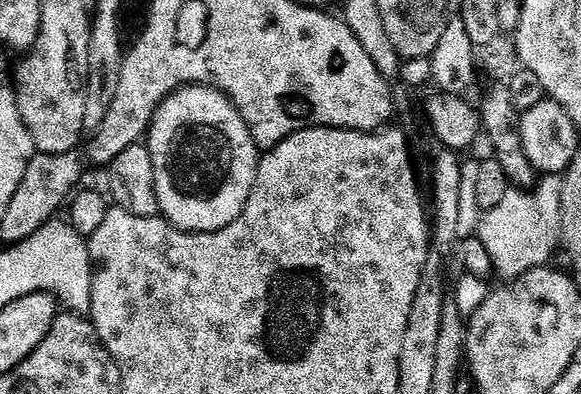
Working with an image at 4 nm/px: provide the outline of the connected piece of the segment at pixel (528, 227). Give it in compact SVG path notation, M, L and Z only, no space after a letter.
M549 174L540 177L532 189L510 188L501 204L482 215L477 237L489 252L492 271L499 273L501 279L512 280L531 269L546 267L555 250L557 254L562 183L560 175Z

